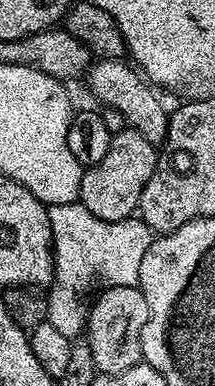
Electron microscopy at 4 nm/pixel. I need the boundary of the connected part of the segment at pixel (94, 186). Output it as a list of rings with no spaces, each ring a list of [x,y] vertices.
[[[124,127],[123,131],[112,135],[105,158],[84,171],[79,202],[89,212],[105,221],[121,221],[132,217],[138,209],[140,196],[149,178],[153,178],[153,170],[158,161],[159,152],[156,145],[149,143],[134,128]]]

